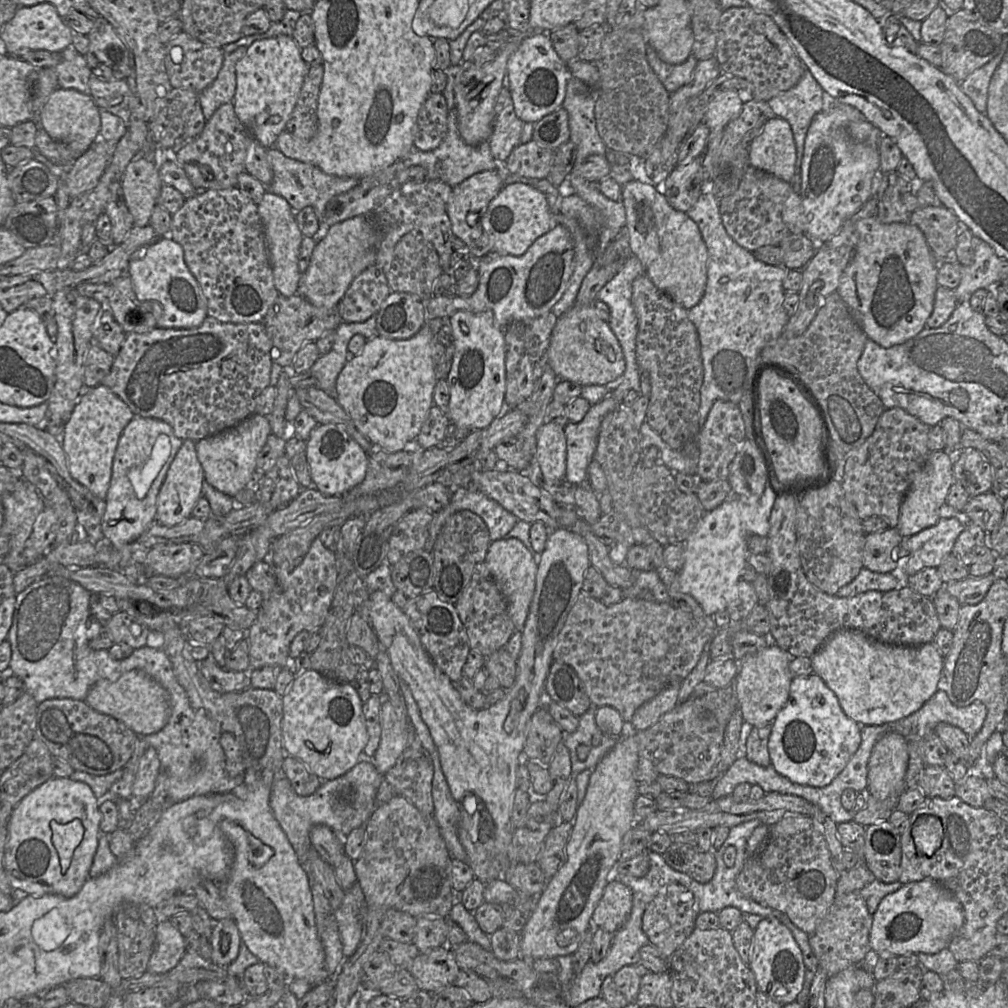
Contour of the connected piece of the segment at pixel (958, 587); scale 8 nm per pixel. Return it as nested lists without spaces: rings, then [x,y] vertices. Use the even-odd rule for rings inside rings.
[[[995,574],[981,578],[967,576],[963,580],[946,583],[943,590],[955,597],[961,605],[975,605],[984,599],[996,578]]]

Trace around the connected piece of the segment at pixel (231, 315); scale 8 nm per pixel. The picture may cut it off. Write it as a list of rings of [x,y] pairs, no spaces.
[[[239,188],[202,190],[185,199],[180,209],[172,215],[167,238],[181,245],[184,261],[205,297],[208,316],[227,323],[262,322],[279,293],[273,282],[272,268],[257,204],[242,195]]]

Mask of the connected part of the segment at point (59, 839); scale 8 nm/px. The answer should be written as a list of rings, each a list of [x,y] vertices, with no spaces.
[[[74,819],[66,824],[54,824],[52,828],[52,843],[55,847],[64,873],[72,860],[75,849],[83,839],[84,826],[82,821]]]

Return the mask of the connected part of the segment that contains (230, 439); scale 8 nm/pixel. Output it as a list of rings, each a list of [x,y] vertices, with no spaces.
[[[254,413],[230,429],[196,441],[196,454],[204,471],[204,480],[216,490],[233,498],[245,488],[256,470],[257,456],[270,433],[267,417]]]

